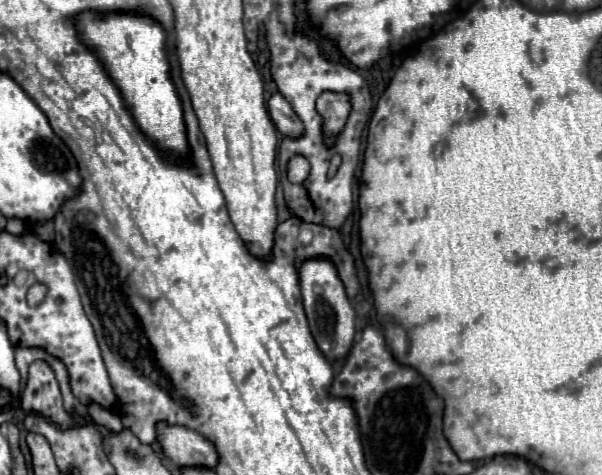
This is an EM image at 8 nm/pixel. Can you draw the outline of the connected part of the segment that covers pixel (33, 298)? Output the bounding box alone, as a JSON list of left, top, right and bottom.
[28,284,46,306]

